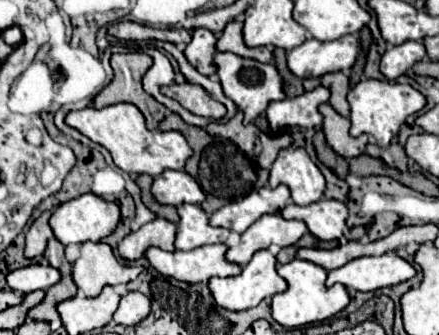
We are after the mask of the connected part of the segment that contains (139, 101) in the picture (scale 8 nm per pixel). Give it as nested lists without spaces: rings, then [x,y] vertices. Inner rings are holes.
[[[125,53],[125,55],[113,55],[111,57],[111,67],[113,67],[113,81],[93,99],[95,109],[103,109],[107,105],[115,103],[133,103],[139,107],[139,111],[149,119],[151,115],[151,99],[141,87],[141,77],[143,73],[151,67],[151,57],[143,53]],[[131,67],[139,67],[139,77],[133,73]]]

